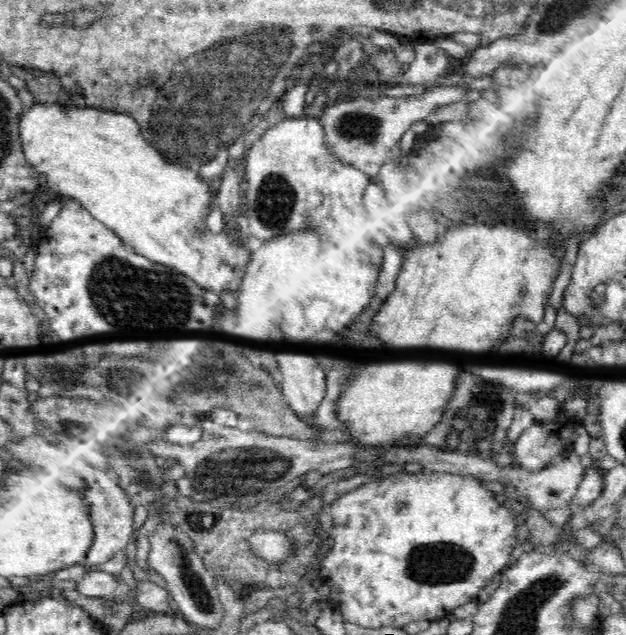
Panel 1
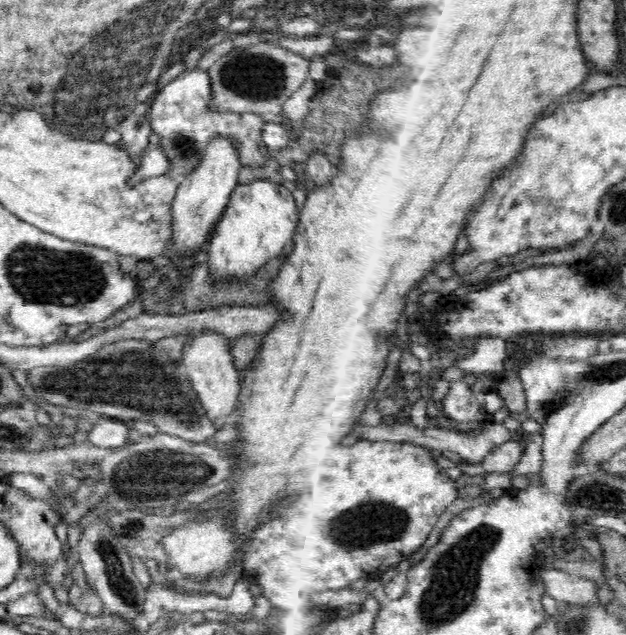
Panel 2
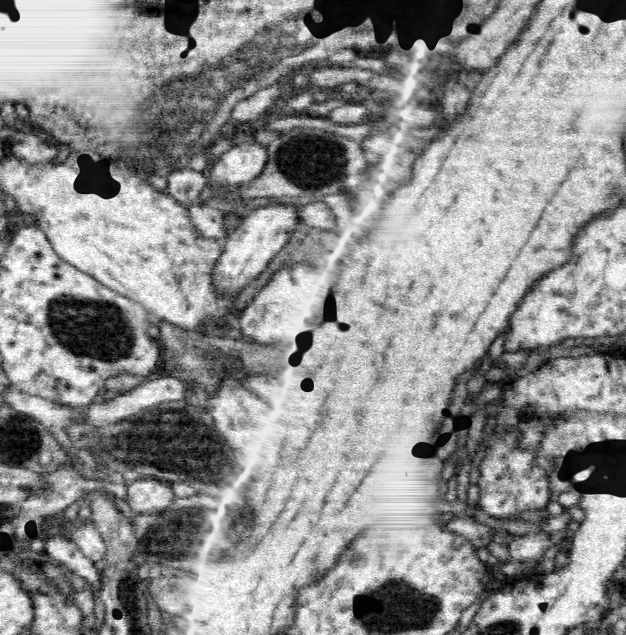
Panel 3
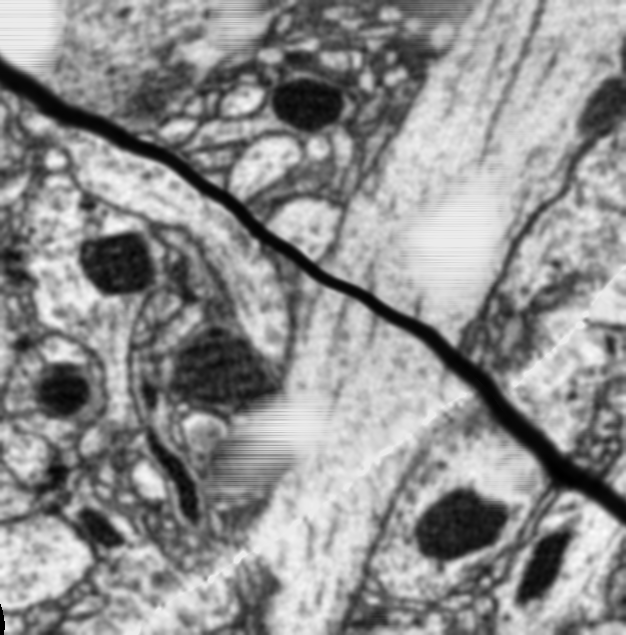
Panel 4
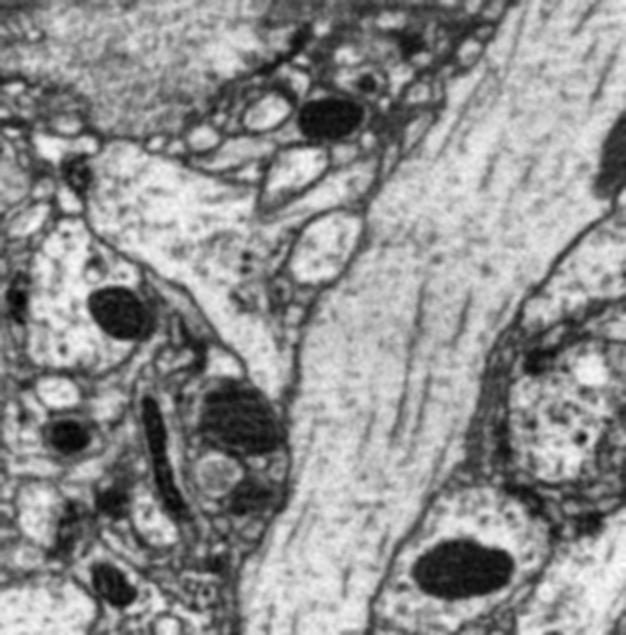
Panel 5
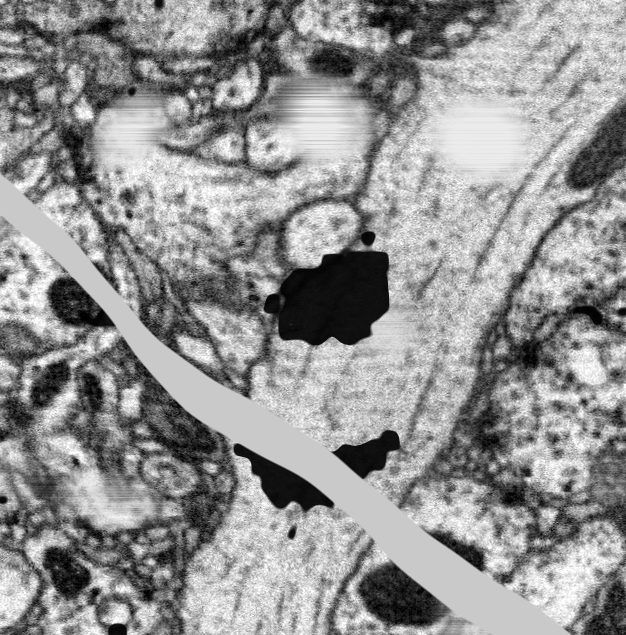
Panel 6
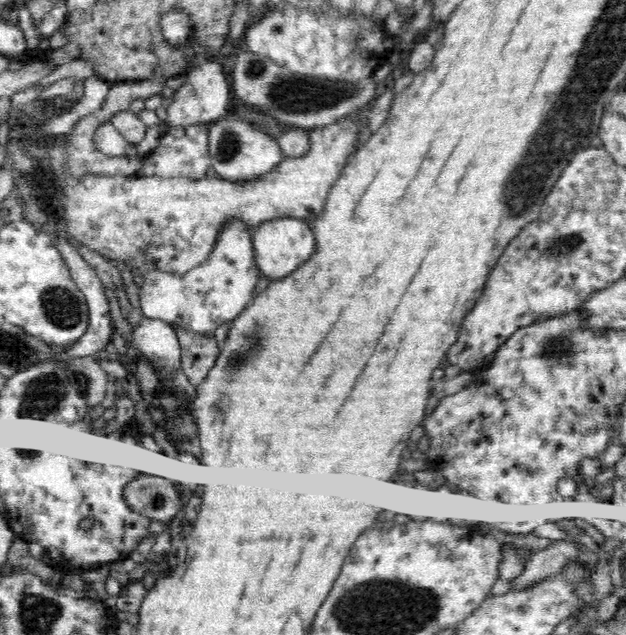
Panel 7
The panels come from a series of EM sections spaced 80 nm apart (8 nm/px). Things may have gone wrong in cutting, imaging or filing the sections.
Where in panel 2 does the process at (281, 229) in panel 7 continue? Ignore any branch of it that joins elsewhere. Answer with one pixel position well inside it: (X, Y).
(260, 219)

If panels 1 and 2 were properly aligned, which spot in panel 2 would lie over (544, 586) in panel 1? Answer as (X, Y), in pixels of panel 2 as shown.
(477, 541)

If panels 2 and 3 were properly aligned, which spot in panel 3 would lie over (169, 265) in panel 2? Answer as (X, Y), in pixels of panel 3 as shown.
(199, 334)

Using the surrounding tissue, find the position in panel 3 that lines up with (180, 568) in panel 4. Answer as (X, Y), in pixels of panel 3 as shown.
(104, 631)

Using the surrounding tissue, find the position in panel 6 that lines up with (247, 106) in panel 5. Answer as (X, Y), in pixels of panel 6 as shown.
(221, 89)

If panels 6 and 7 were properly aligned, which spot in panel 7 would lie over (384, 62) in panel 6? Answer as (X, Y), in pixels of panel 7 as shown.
(357, 98)

